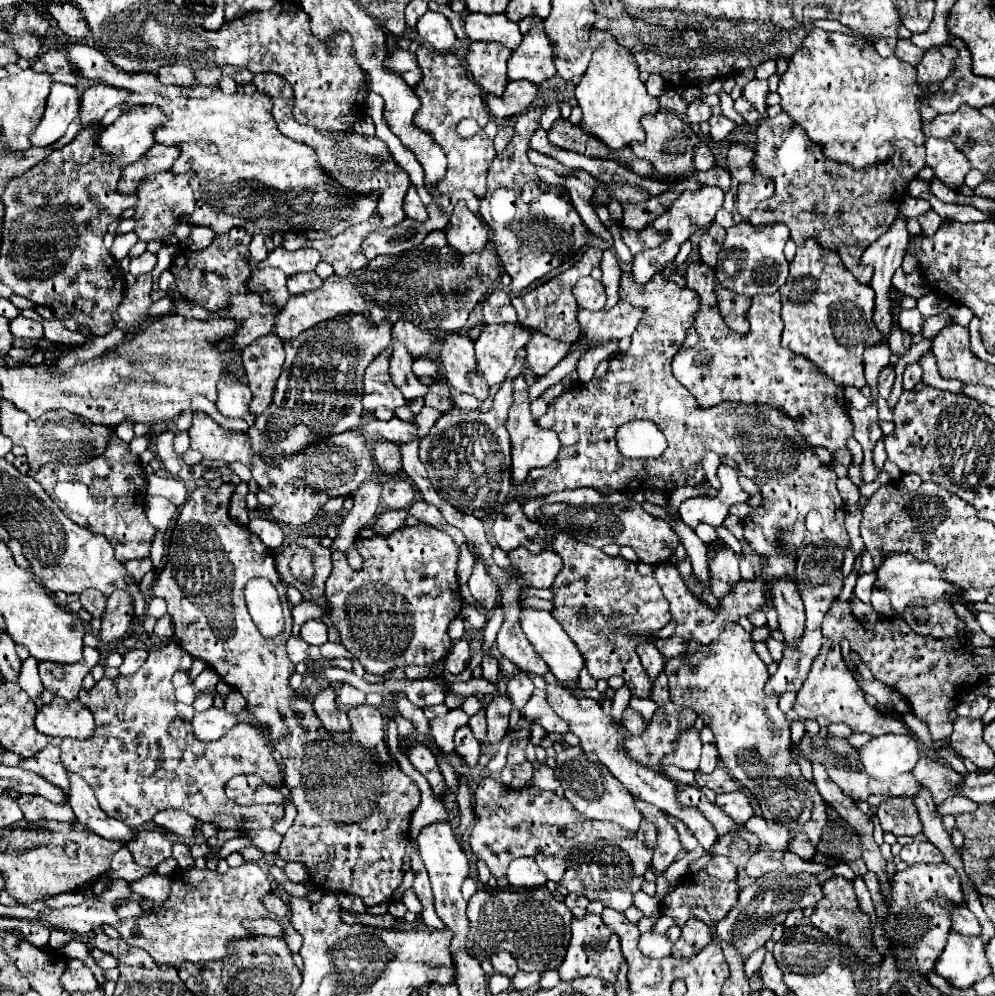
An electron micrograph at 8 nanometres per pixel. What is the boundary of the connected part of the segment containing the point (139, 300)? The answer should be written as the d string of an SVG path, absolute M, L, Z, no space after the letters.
M150 274L138 276L138 282L126 290L122 300L124 304L120 304L118 310L113 312L113 319L118 322L115 327L138 328L146 322L148 308L152 306L150 290L152 290L152 276Z

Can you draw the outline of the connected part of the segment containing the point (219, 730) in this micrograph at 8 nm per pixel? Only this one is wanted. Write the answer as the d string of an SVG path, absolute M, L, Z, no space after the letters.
M210 708L206 712L196 712L192 718L194 736L202 742L220 740L236 724L238 724L238 718L234 714L228 714L226 710L216 710L216 708Z

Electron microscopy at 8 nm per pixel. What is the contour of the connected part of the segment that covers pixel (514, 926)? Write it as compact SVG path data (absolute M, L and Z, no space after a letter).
M534 888L522 892L480 890L468 902L468 918L468 952L474 958L484 960L490 958L492 952L508 948L512 950L512 954L518 956L518 962L526 962L526 972L544 974L548 970L560 968L570 942L570 922L574 914L566 908L564 902L554 900L548 888Z

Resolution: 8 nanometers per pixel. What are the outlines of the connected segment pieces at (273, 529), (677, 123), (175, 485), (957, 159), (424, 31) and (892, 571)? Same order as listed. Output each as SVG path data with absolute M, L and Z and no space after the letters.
M254 518L250 520L248 528L252 532L258 532L258 536L262 536L262 542L270 548L270 550L278 550L282 540L284 540L284 534L282 534L282 528L274 522L274 520L268 520L268 518Z
M660 110L654 116L644 116L642 126L646 130L644 144L630 144L630 148L638 158L648 160L660 176L678 178L694 168L692 156L696 146L700 144L700 136L694 128L690 128L690 124L684 118L676 118L676 114L672 114L670 110Z
M156 474L148 476L148 494L152 496L164 496L174 506L182 506L186 502L186 484L182 480L176 480L172 476L160 478Z
M928 138L926 140L926 166L934 170L934 176L946 184L950 190L958 190L964 184L964 176L970 170L970 162L962 152L954 148L954 144Z
M428 10L420 20L418 20L418 26L416 26L416 32L418 36L430 44L434 50L438 52L446 52L452 48L452 44L456 42L456 34L448 22L448 18L440 12L432 12Z
M886 554L882 558L882 564L874 570L876 572L876 584L884 586L886 594L892 598L894 616L900 616L908 604L920 604L920 602L932 602L932 600L960 600L960 590L950 586L944 580L944 574L930 562L916 562L912 554Z

